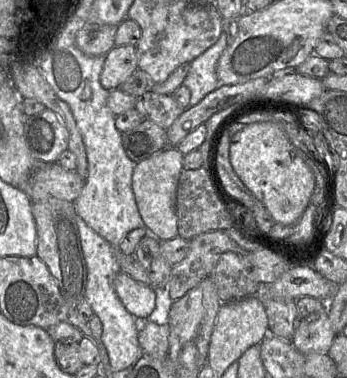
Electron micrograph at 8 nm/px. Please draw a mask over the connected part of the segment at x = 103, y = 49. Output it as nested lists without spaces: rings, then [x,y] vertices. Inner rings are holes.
[[[90,16],[76,34],[76,45],[86,55],[105,56],[115,46],[117,27]]]

